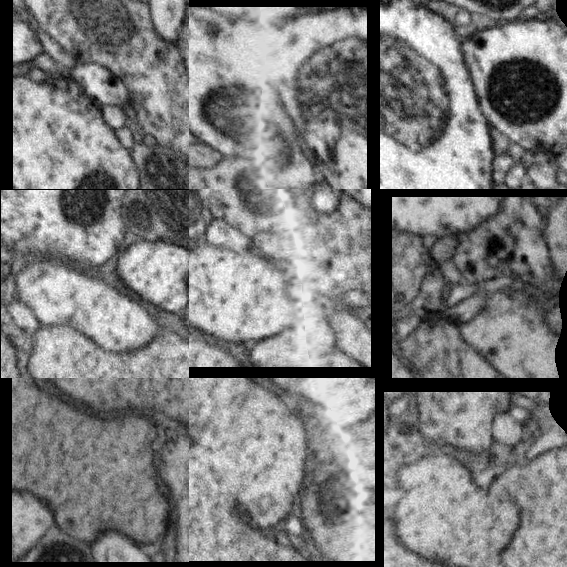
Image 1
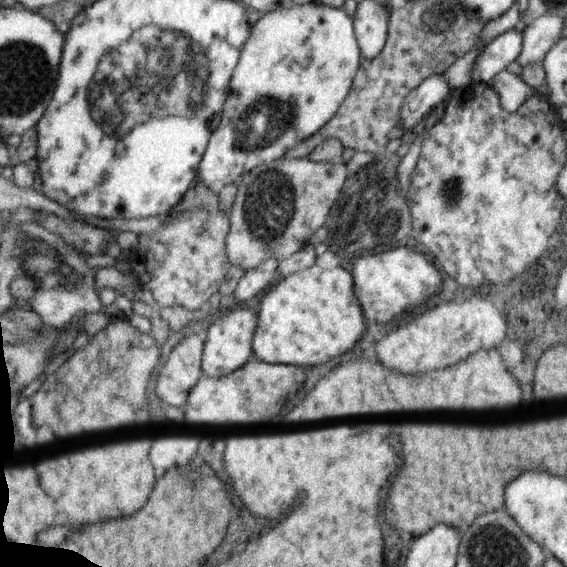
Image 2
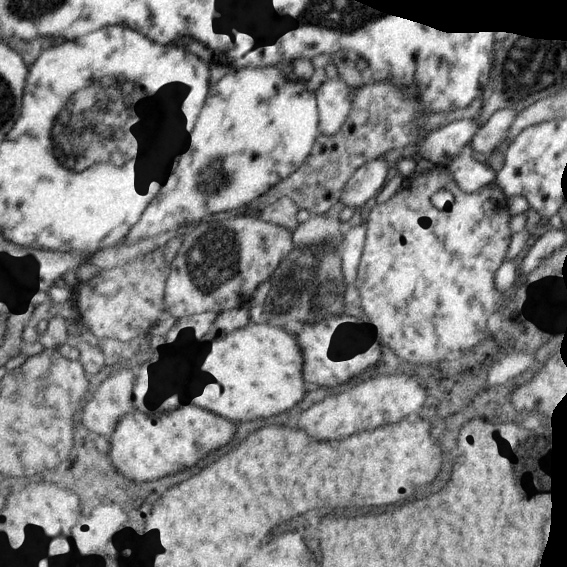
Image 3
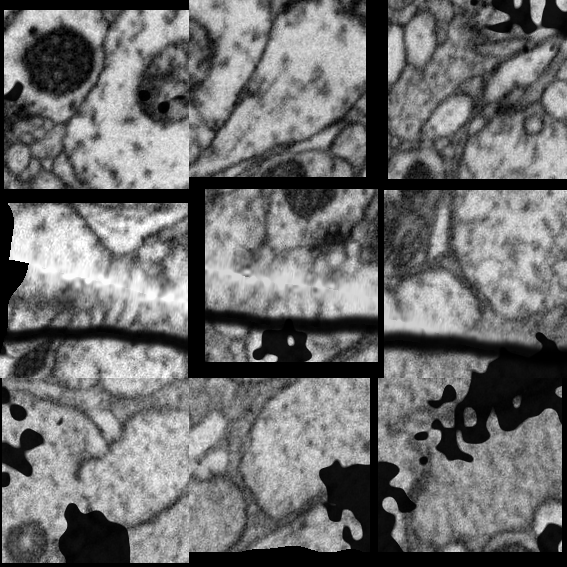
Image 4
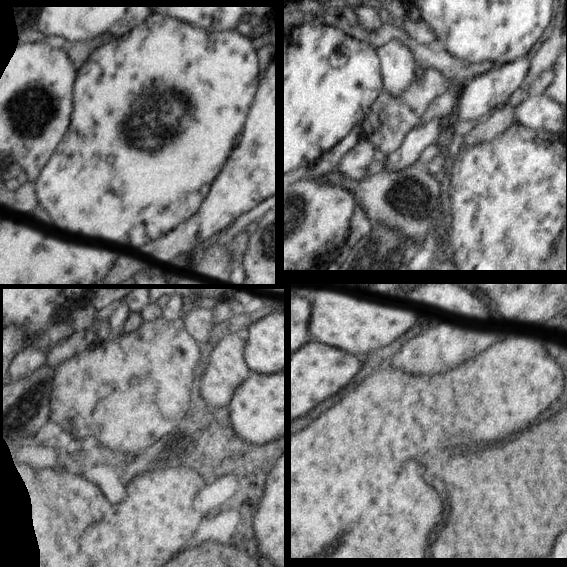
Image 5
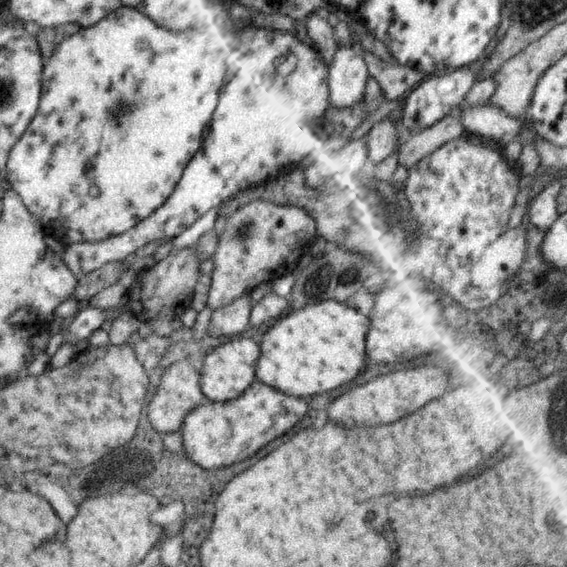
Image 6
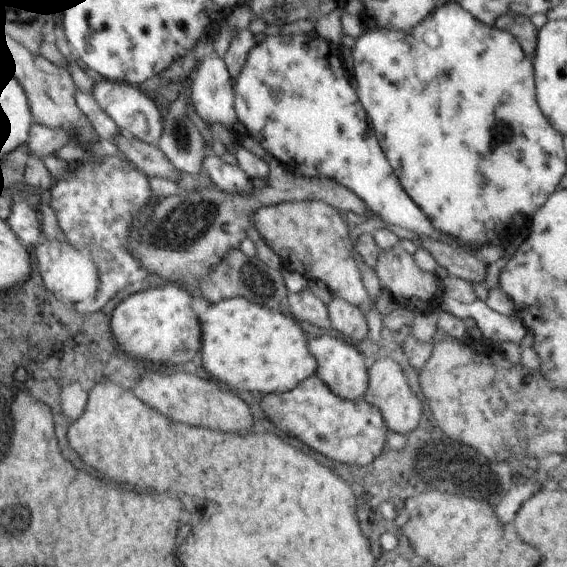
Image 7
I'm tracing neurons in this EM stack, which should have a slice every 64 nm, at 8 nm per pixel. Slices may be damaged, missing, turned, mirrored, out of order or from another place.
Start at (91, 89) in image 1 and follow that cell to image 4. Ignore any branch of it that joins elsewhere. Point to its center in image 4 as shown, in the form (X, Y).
(456, 111)

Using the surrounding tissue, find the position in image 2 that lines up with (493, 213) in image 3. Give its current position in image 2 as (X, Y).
(540, 130)

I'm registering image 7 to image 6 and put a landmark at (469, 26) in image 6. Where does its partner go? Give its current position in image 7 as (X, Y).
(92, 33)

